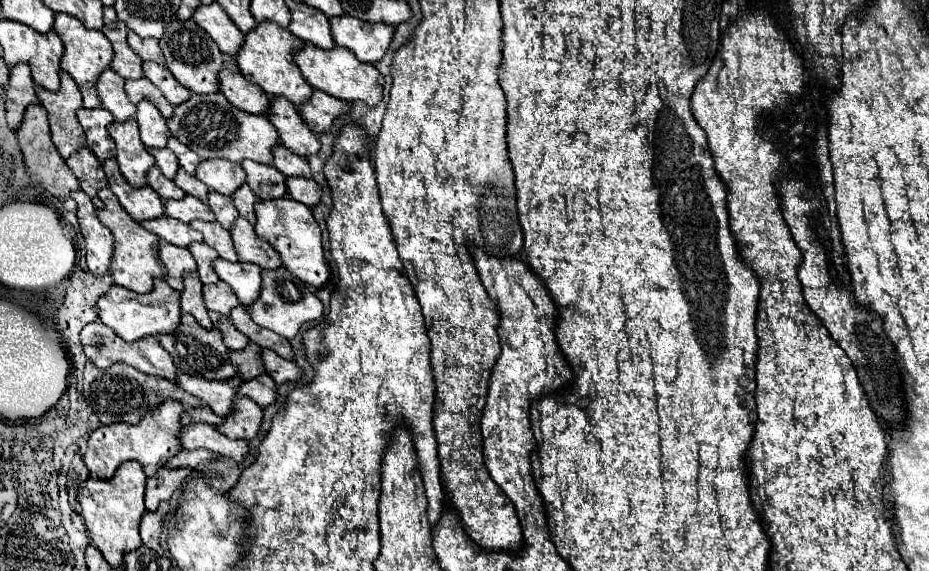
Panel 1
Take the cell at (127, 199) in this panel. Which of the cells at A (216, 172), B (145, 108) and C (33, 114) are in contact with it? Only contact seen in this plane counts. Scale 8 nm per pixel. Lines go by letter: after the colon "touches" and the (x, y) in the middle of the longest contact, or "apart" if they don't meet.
A: apart
B: apart
C: apart

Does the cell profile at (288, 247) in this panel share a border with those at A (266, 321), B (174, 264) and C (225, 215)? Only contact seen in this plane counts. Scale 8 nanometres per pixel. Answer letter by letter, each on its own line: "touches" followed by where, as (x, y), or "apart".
A: touches (299, 278)
B: apart
C: apart

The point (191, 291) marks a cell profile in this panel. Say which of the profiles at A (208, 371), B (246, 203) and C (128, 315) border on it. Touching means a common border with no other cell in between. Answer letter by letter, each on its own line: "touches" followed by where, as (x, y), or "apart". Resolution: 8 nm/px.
A: touches (197, 321)
B: apart
C: touches (180, 303)

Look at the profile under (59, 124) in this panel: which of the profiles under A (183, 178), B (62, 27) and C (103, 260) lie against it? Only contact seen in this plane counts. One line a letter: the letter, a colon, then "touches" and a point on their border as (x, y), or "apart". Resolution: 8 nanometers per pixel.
A: apart
B: touches (75, 84)
C: apart

